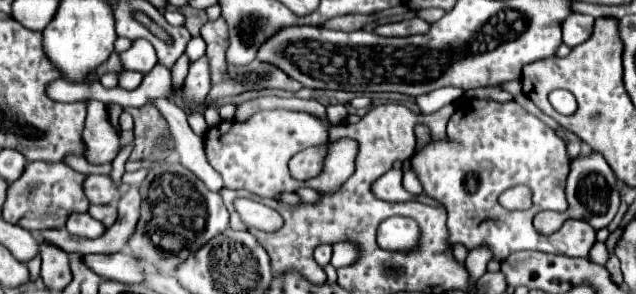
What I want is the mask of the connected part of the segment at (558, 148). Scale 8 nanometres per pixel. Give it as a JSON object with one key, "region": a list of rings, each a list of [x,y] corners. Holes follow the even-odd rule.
{"region":[[[477,98],[467,100],[467,106],[455,110],[449,118],[445,140],[427,144],[411,160],[425,194],[443,202],[447,208],[449,244],[459,242],[465,244],[467,250],[485,244],[497,260],[505,260],[517,250],[539,250],[571,258],[585,258],[589,254],[595,244],[595,230],[587,222],[565,220],[565,224],[549,236],[533,228],[533,216],[537,212],[567,210],[565,180],[569,164],[571,158],[567,156],[565,142],[537,116],[529,114],[517,102],[501,104]],[[519,184],[531,188],[533,206],[529,210],[505,210],[497,202],[499,194]]]}

